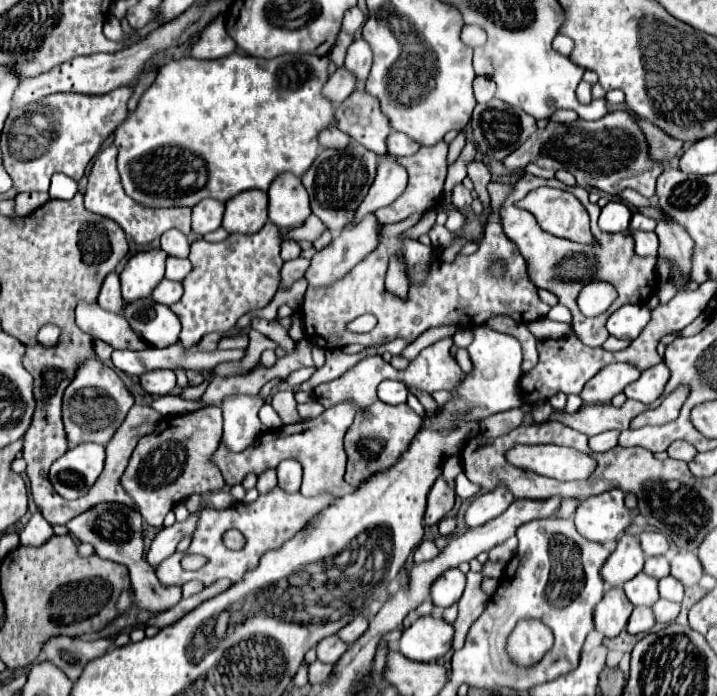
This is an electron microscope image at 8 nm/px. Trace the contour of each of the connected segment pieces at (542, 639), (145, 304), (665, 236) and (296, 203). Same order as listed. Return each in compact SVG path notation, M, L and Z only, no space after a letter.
M521 620L517 628L509 634L507 652L513 656L513 664L521 666L533 666L549 648L553 646L553 632L545 628L545 624L537 620Z
M151 298L135 300L125 306L125 320L151 346L167 348L179 342L181 322L169 306L157 304Z
M671 218L669 222L657 222L655 234L659 238L659 256L669 258L673 266L685 270L685 276L689 276L693 252L693 240L689 238L689 234Z
M283 172L273 180L267 190L269 194L269 220L277 224L277 228L297 228L301 226L309 210L309 194L301 184L301 178L291 172Z

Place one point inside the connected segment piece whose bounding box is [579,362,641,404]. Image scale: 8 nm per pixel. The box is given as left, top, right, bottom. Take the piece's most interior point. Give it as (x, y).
(611, 380)

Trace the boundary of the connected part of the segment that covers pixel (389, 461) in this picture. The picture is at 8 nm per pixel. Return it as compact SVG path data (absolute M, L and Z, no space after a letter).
M381 400L371 404L367 410L359 410L351 428L345 434L345 452L347 452L347 472L345 482L359 486L365 478L375 472L391 468L399 456L407 450L415 432L421 428L421 418L407 406L389 406Z

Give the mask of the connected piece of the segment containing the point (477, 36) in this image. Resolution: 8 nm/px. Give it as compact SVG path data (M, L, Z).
M465 26L463 32L461 32L461 40L471 46L471 48L477 48L481 44L485 44L487 36L485 36L485 30L483 28L477 28L477 26Z

